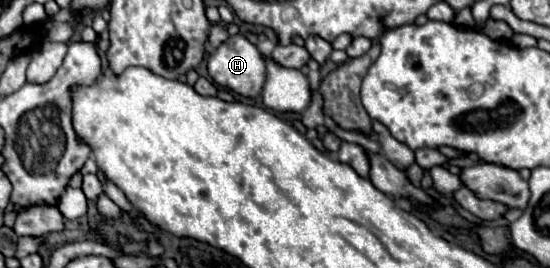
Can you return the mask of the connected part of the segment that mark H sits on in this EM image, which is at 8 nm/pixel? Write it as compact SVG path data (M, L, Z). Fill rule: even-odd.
M243 34L229 36L209 58L211 78L247 98L255 98L265 84L265 60Z

